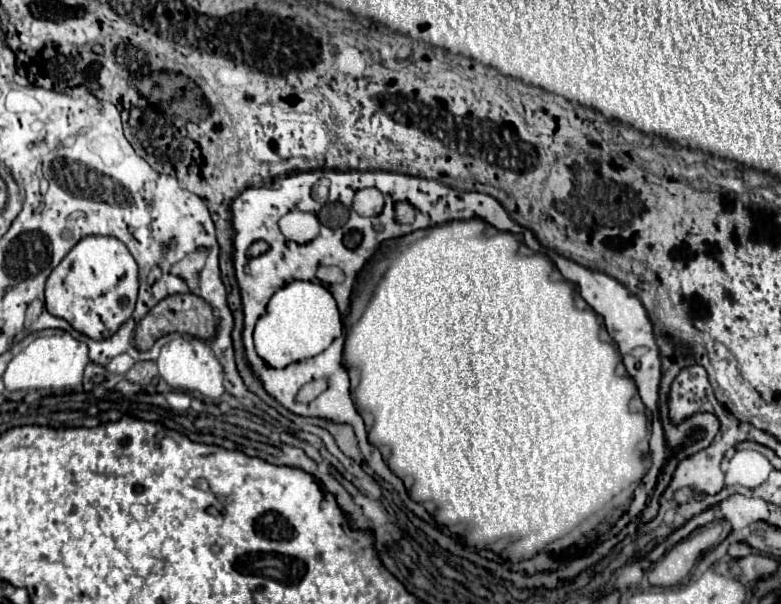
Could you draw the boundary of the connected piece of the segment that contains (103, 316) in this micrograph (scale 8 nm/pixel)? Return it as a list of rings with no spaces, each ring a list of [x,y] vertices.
[[[85,237],[53,269],[45,287],[45,307],[69,321],[83,335],[101,341],[111,337],[131,315],[137,301],[137,263],[115,237]]]

